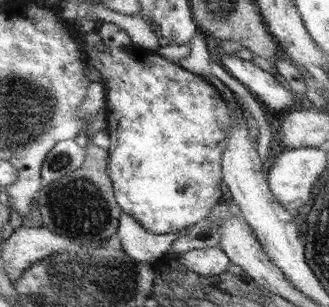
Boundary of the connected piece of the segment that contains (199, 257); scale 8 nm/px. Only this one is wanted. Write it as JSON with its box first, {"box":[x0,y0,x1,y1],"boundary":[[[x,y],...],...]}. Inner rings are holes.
{"box":[177,246,232,276],"boundary":[[[220,246],[190,250],[177,256],[178,261],[201,276],[217,276],[232,267],[232,260]]]}

